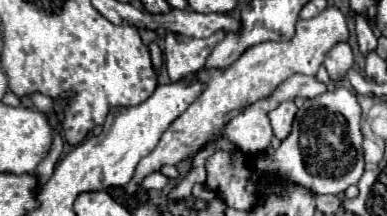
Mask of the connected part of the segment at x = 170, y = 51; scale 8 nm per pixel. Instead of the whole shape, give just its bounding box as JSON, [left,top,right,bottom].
[164,32,224,82]

